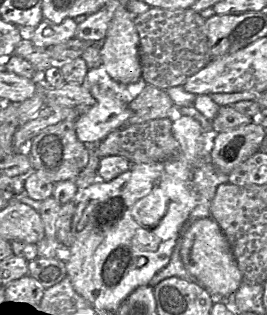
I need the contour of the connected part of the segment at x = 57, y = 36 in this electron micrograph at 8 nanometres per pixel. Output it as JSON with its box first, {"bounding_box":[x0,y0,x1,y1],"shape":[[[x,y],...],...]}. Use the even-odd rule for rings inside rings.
{"bounding_box":[26,18,78,48],"shape":[[[65,18],[59,24],[43,19],[26,35],[35,45],[47,48],[74,38],[77,26],[78,23],[73,18]]]}

